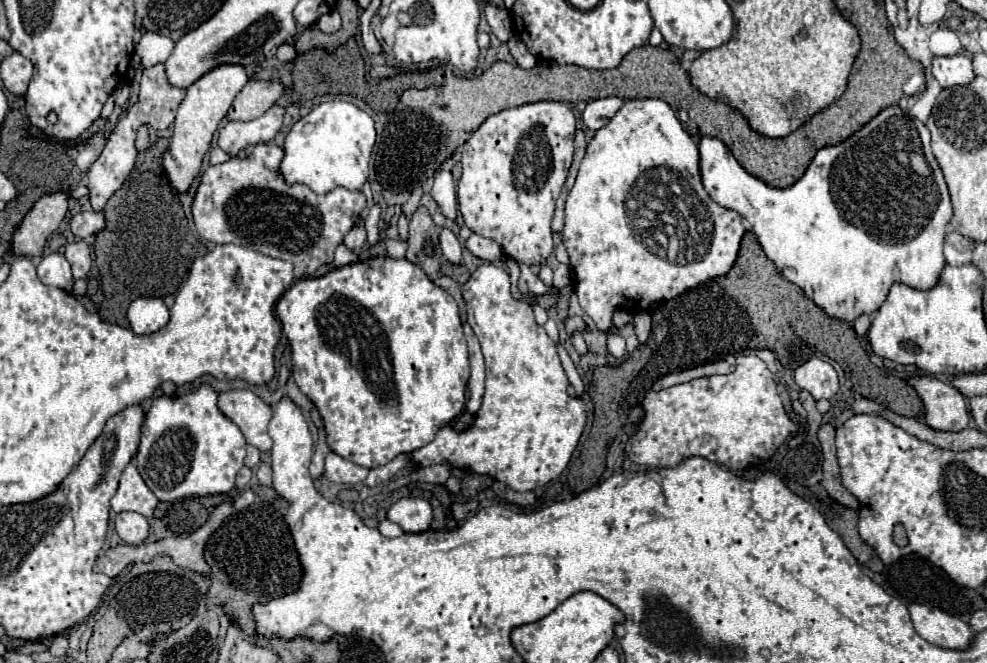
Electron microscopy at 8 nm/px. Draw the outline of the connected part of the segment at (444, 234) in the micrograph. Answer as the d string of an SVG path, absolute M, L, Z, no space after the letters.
M446 228L440 232L440 248L442 248L444 258L446 258L450 264L458 266L458 264L462 262L462 248L460 248L460 244L458 244L458 238L456 238L450 230L446 230Z

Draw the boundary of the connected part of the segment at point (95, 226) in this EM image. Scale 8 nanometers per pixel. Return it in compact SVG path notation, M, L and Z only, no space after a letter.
M80 212L80 216L74 216L70 220L72 234L76 238L88 238L104 230L104 214L102 212Z

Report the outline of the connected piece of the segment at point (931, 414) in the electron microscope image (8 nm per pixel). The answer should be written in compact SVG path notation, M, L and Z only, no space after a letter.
M916 374L908 384L918 392L926 408L926 424L934 430L962 430L970 422L964 396L950 384L928 376Z

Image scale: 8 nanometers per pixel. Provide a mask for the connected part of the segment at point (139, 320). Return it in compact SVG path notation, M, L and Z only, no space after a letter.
M138 298L128 308L134 334L152 334L168 324L168 308L162 298Z

